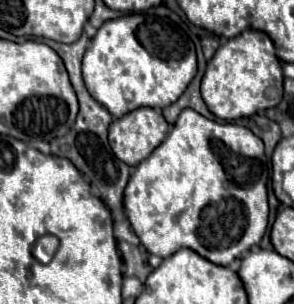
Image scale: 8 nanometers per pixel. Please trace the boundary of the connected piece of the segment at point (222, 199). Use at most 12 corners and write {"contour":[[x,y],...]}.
{"contour":[[186,108],[124,190],[150,254],[268,226],[264,144]]}

